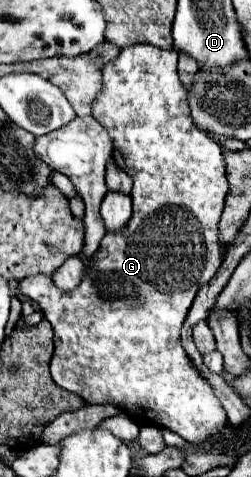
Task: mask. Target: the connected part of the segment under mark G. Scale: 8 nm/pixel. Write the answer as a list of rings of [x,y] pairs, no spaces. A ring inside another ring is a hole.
[[[131,45],[121,49],[121,55],[107,63],[103,69],[103,89],[97,95],[95,103],[93,103],[93,117],[105,127],[105,131],[109,133],[111,141],[113,141],[113,157],[117,161],[117,165],[127,171],[133,179],[133,215],[127,223],[127,227],[123,227],[123,231],[117,231],[115,235],[105,235],[101,241],[99,251],[95,253],[95,257],[85,265],[85,277],[81,281],[81,285],[71,291],[65,293],[61,289],[55,287],[55,283],[51,281],[51,277],[47,275],[33,275],[23,279],[23,283],[19,283],[19,291],[23,297],[35,301],[41,309],[41,313],[45,315],[45,319],[51,323],[53,333],[55,333],[55,353],[51,359],[51,377],[53,381],[71,391],[81,395],[87,403],[115,403],[115,405],[123,405],[123,409],[127,411],[127,415],[137,421],[139,425],[157,425],[157,427],[167,427],[173,433],[181,435],[185,441],[189,443],[203,443],[207,437],[217,435],[225,429],[227,425],[227,415],[219,403],[219,399],[215,397],[213,389],[209,387],[209,383],[197,373],[197,369],[191,365],[191,359],[187,357],[183,345],[181,345],[181,325],[183,319],[187,317],[187,311],[199,291],[199,287],[203,287],[203,283],[207,283],[217,269],[221,267],[223,255],[225,255],[225,247],[219,241],[219,219],[223,213],[223,205],[225,205],[225,197],[227,197],[227,177],[225,177],[225,161],[223,161],[223,151],[221,147],[211,141],[203,131],[199,131],[191,119],[191,109],[187,103],[187,91],[183,87],[183,83],[179,81],[177,75],[177,53],[175,49],[159,49],[153,45]]]

